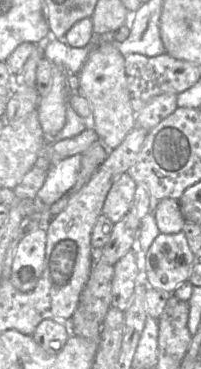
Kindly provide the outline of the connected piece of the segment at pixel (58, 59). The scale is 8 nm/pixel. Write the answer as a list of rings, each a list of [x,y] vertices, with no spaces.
[[[93,39],[82,48],[74,48],[59,40],[48,40],[44,49],[44,57],[62,69],[65,69],[67,73],[70,72],[78,75],[90,52],[94,48],[95,42],[96,40]]]

